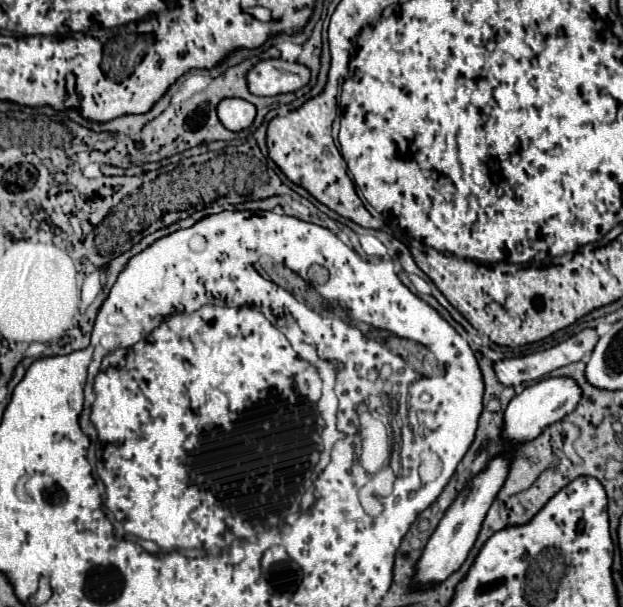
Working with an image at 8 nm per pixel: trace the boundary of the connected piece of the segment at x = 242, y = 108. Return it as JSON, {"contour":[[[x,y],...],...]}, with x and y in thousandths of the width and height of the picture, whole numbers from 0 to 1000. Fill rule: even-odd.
{"contour":[[[358,161],[348,171],[348,191],[361,211],[384,217],[403,208],[409,194],[409,175],[387,161]]]}

